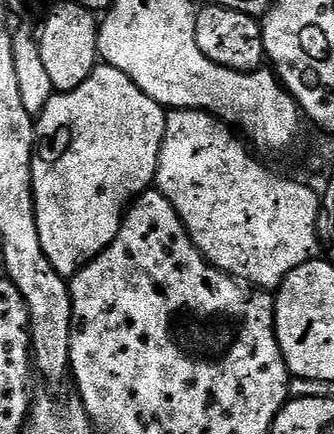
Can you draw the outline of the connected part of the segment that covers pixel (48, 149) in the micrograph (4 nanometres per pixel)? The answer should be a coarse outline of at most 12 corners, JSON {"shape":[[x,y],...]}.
{"shape":[[96,66],[35,120],[31,188],[70,277],[154,184],[167,111]]}

